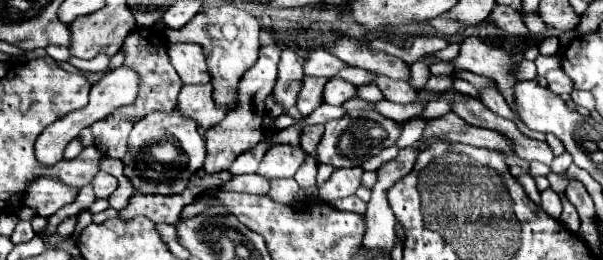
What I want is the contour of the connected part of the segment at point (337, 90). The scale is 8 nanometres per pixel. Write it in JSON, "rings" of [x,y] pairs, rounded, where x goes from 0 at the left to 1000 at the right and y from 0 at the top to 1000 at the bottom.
{"rings":[[[549,300],[536,346],[536,392],[549,408],[566,408],[572,385],[589,369],[589,331],[566,300]]]}

